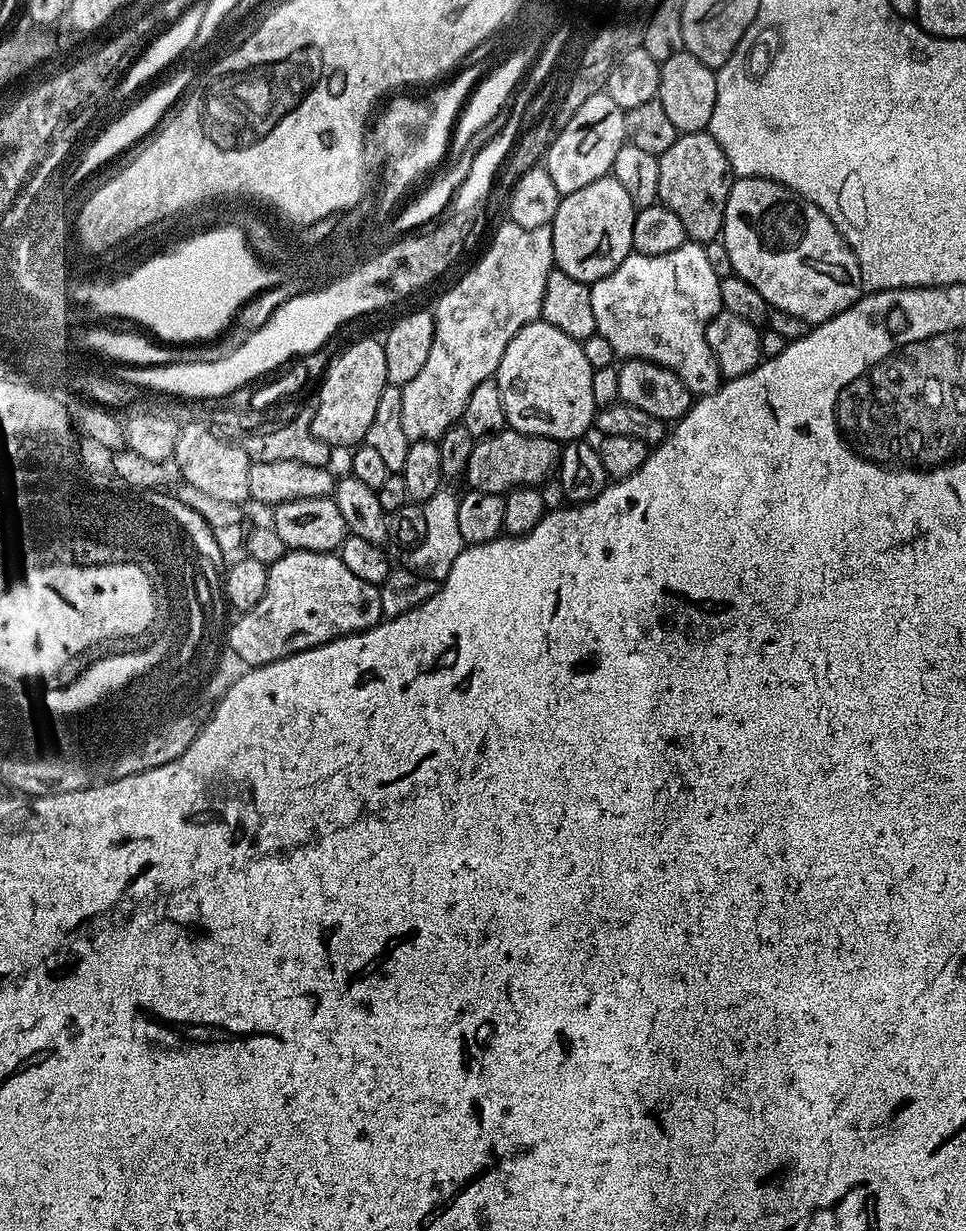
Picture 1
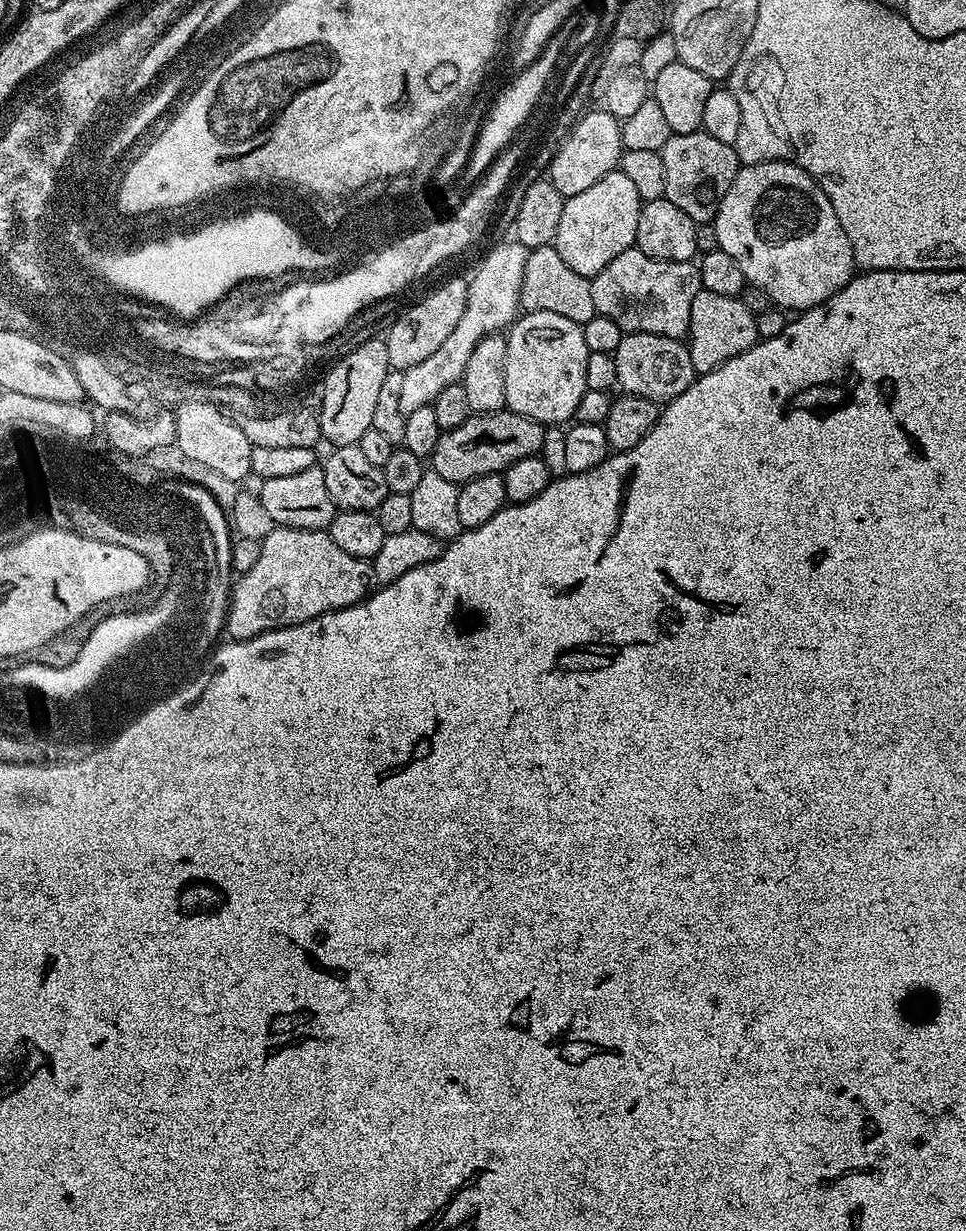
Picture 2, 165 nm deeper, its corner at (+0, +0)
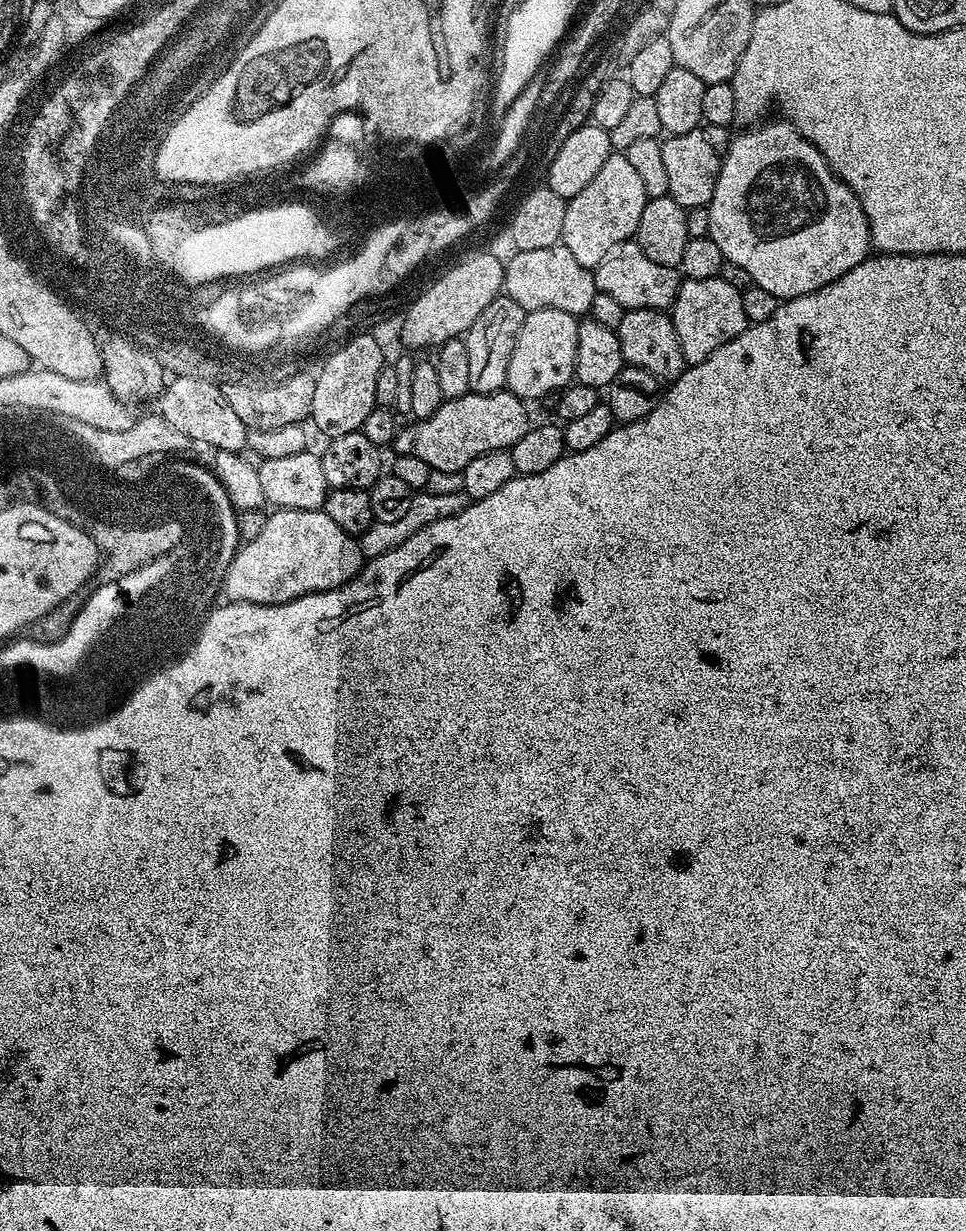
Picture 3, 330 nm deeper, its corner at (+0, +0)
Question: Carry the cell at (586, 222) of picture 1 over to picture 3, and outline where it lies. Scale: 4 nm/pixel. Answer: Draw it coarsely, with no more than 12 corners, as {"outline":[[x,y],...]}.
{"outline":[[627,155],[567,201],[560,243],[595,270],[649,199]]}

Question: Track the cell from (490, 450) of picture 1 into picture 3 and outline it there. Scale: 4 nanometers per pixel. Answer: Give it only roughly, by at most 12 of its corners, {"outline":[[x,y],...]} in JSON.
{"outline":[[507,390],[445,400],[396,433],[399,455],[463,472],[530,427]]}

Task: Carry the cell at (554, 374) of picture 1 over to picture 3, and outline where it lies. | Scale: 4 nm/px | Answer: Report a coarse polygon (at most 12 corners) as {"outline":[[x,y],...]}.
{"outline":[[527,313],[507,391],[525,402],[576,375],[577,317]]}

